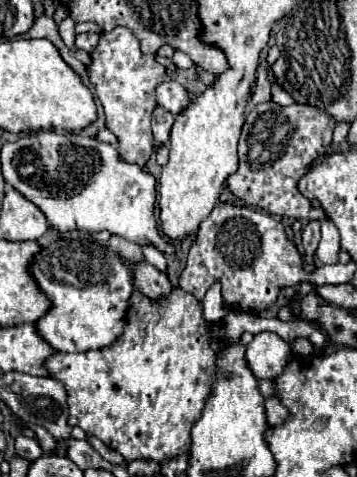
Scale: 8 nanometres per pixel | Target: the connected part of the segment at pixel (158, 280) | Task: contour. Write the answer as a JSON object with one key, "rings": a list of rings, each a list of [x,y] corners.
{"rings":[[[139,260],[135,264],[129,264],[129,268],[133,272],[133,284],[135,284],[135,288],[141,290],[151,300],[157,300],[157,298],[165,296],[173,288],[171,282],[167,280],[167,274],[163,274],[157,268],[153,268],[145,260]]]}

